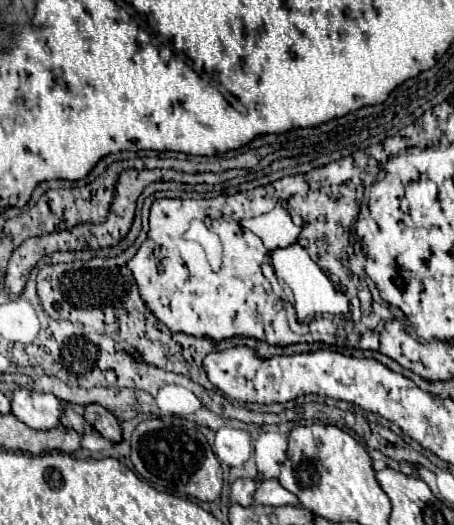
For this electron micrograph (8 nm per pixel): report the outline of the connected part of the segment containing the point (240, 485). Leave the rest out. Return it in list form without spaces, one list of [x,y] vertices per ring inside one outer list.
[[[237,479],[233,485],[231,485],[231,503],[239,503],[243,507],[249,507],[253,505],[253,495],[255,495],[255,481],[253,479]]]

